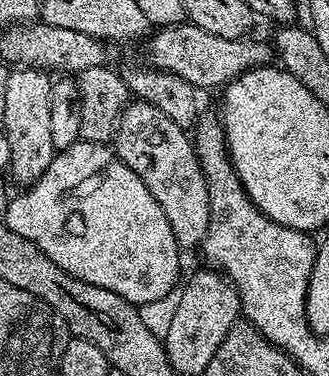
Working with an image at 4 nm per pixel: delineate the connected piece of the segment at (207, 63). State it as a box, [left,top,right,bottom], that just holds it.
[148,24,275,92]

